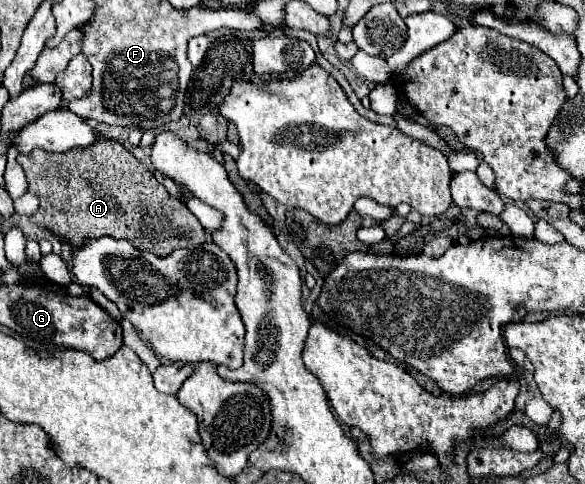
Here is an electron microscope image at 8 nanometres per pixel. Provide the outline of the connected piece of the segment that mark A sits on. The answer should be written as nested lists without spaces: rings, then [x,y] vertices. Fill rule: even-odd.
[[[98,139],[86,151],[74,149],[66,153],[34,149],[30,155],[18,155],[16,161],[28,177],[28,191],[40,199],[38,211],[30,215],[32,223],[68,239],[72,247],[82,247],[86,239],[108,235],[126,239],[140,251],[166,257],[176,249],[196,249],[206,239],[204,227],[188,207],[172,197],[154,173],[118,141]]]

